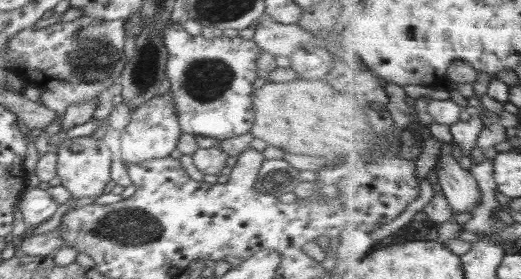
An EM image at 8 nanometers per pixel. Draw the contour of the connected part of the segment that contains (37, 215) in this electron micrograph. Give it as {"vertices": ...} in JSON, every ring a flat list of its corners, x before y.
{"vertices":[[29,187,18,204,23,220,27,224,29,231,36,229,39,224,49,220,58,208,57,202,45,189,39,187]]}

